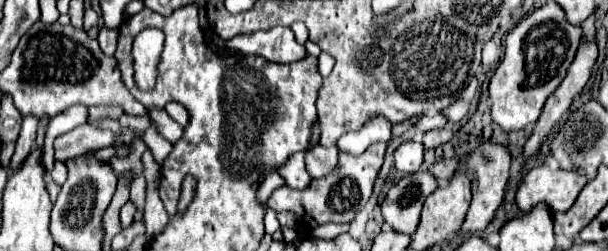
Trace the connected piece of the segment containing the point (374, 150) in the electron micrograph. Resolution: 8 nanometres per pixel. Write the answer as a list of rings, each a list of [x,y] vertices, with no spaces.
[[[373,143],[363,155],[357,155],[357,157],[349,155],[349,153],[339,153],[339,163],[329,175],[325,175],[321,179],[311,179],[311,185],[303,191],[295,191],[287,185],[275,189],[269,199],[269,207],[275,209],[277,213],[293,211],[297,221],[307,225],[307,229],[313,229],[313,227],[329,223],[329,221],[351,223],[371,197],[373,183],[383,165],[385,147],[387,147],[387,143]]]

